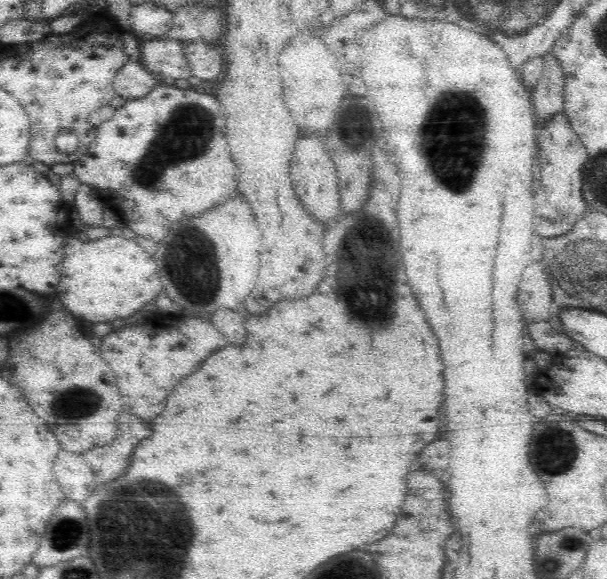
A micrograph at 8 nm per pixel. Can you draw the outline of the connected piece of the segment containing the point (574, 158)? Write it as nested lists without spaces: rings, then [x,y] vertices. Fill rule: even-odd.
[[[565,113],[553,116],[545,122],[545,129],[539,132],[538,154],[535,165],[535,181],[533,182],[534,202],[534,235],[537,243],[545,238],[559,238],[568,234],[587,210],[582,195],[582,169],[587,161],[585,145],[573,133]]]

